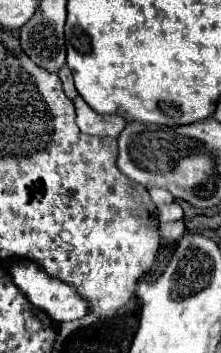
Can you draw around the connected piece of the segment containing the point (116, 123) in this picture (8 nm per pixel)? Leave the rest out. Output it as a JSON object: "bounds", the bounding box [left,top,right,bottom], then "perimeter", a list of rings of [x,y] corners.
{"bounds":[74,95,126,137],"perimeter":[[[80,95],[74,99],[74,109],[76,109],[76,125],[86,135],[116,137],[126,125],[126,121],[120,115],[100,115],[92,111]]]}

